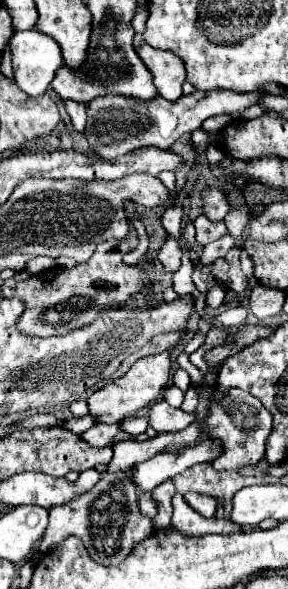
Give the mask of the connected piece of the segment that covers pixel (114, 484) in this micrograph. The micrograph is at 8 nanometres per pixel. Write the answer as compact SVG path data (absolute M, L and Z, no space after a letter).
M132 468L120 472L104 472L96 486L62 506L50 508L50 522L40 542L40 552L52 550L68 536L80 536L90 556L104 566L118 566L130 554L132 546L148 538L154 530L150 518L146 518L138 508L136 484L132 482Z

